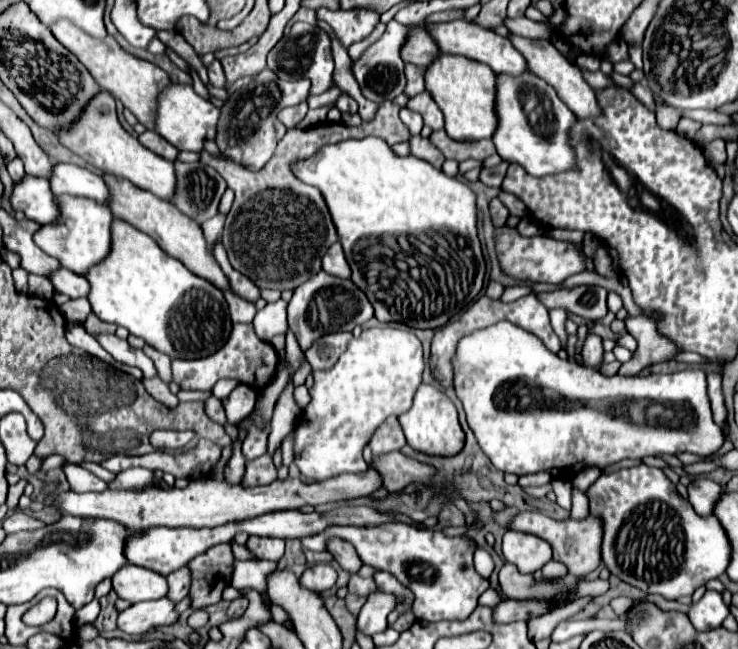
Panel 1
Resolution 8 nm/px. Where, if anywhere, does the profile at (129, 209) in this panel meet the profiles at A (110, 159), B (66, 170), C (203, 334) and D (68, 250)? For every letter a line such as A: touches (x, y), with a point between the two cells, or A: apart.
A: touches (137, 186)
B: touches (108, 187)
C: touches (170, 254)
D: touches (111, 211)

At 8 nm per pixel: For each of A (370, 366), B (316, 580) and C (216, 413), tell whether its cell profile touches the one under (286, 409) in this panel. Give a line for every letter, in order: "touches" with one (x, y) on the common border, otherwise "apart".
A: touches (296, 423)
B: apart
C: apart

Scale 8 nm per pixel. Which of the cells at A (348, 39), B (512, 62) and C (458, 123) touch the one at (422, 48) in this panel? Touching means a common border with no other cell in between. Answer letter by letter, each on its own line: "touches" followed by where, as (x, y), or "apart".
A: apart
B: touches (437, 44)
C: touches (434, 60)

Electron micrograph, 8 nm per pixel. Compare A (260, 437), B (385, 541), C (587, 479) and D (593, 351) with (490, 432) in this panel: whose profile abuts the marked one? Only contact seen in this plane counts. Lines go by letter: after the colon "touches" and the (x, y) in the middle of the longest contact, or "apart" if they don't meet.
A: apart
B: apart
C: touches (585, 468)
D: touches (589, 367)

